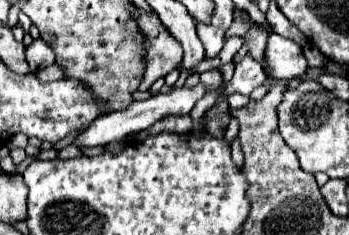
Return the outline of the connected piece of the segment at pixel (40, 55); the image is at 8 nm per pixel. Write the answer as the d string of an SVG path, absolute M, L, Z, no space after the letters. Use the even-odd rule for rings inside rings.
M36 39L32 41L32 45L26 49L26 59L28 59L28 65L30 65L30 71L38 73L40 69L48 67L54 63L54 51L52 47L42 41L42 39Z

